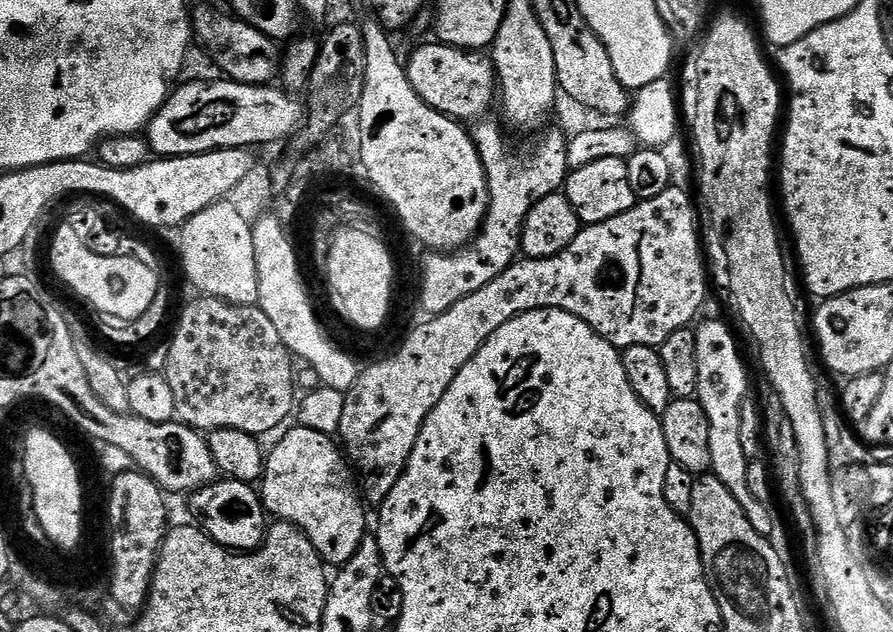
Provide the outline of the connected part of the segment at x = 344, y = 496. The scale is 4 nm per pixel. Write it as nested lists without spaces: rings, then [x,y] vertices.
[[[296,428],[290,430],[286,438],[274,447],[272,452],[267,453],[264,461],[264,475],[258,484],[260,499],[265,513],[277,521],[293,524],[295,528],[301,528],[310,538],[314,550],[320,559],[328,566],[344,564],[358,550],[366,533],[370,528],[370,520],[364,517],[365,501],[358,491],[358,480],[342,451],[341,445],[335,439],[318,430],[309,428]]]

